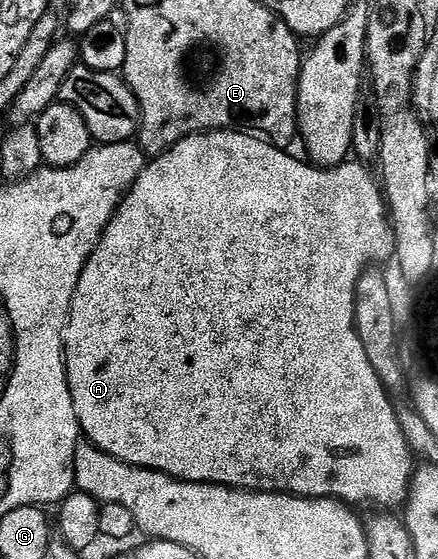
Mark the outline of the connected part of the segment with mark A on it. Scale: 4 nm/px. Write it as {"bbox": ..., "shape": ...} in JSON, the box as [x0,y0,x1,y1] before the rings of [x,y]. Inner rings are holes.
{"bbox":[66,129,416,509],"shape":[[[223,129],[184,137],[175,147],[171,147],[163,155],[153,156],[147,162],[146,168],[130,186],[130,192],[126,194],[126,198],[110,218],[110,224],[106,226],[106,232],[98,242],[98,247],[86,263],[82,282],[76,285],[76,293],[72,297],[70,321],[66,324],[66,372],[72,401],[76,405],[78,426],[81,434],[104,453],[128,465],[147,467],[170,475],[174,479],[182,479],[185,483],[218,483],[221,487],[241,487],[244,491],[273,491],[279,495],[301,495],[303,499],[336,499],[347,505],[375,503],[378,506],[375,508],[378,509],[398,509],[408,498],[410,481],[416,470],[416,459],[404,433],[401,432],[400,422],[397,421],[396,403],[390,400],[393,399],[391,392],[387,391],[380,377],[376,377],[376,369],[372,369],[372,361],[368,361],[368,353],[364,353],[364,345],[360,342],[358,330],[354,327],[354,294],[363,271],[367,270],[368,265],[373,264],[370,263],[373,259],[391,258],[394,249],[386,196],[379,176],[375,172],[373,175],[362,163],[347,161],[338,167],[323,169],[305,158],[297,159],[296,156],[289,155],[290,153],[289,150],[276,147],[273,142],[257,134],[247,133],[242,129]]]}

